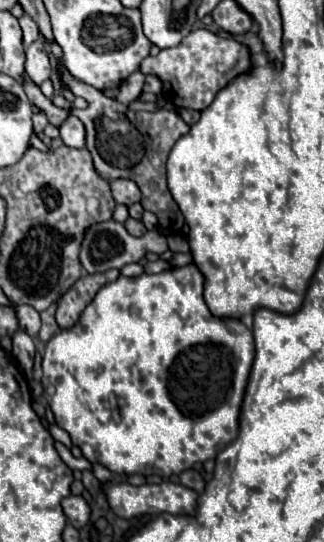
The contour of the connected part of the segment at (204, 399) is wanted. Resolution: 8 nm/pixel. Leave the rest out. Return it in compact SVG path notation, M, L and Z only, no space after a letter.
M187 264L181 268L169 268L159 274L141 274L137 278L119 276L115 282L109 282L95 294L95 300L87 304L79 322L67 330L59 330L45 348L43 354L43 388L53 386L55 392L47 396L47 402L55 414L55 422L59 428L71 434L71 440L83 456L91 464L101 464L109 468L113 474L143 474L143 476L159 476L169 478L173 474L181 474L197 462L205 462L215 458L223 446L235 440L239 434L239 402L243 402L243 390L247 388L247 374L251 372L251 358L255 358L255 342L251 332L245 328L241 320L231 320L231 328L221 318L215 318L205 300L203 300L203 276L195 264Z

